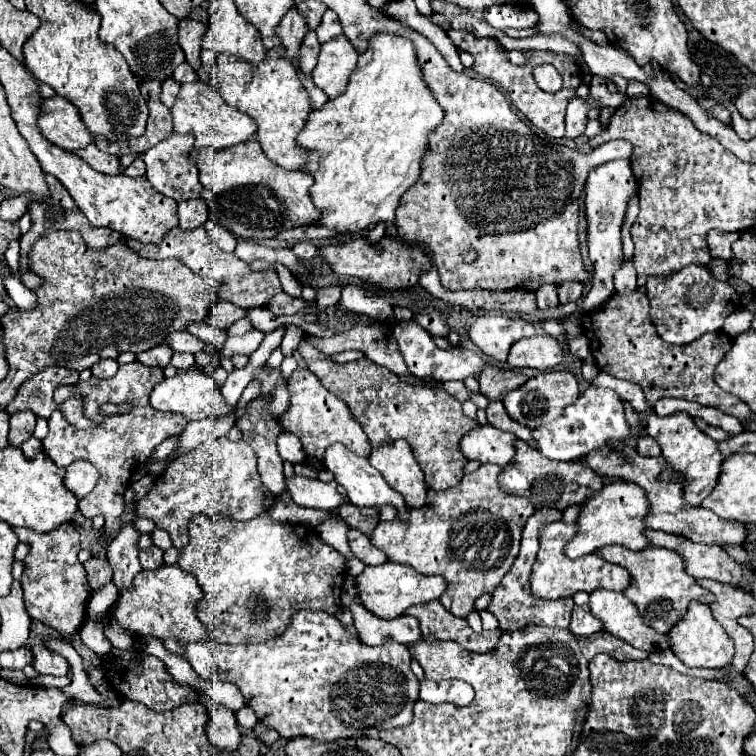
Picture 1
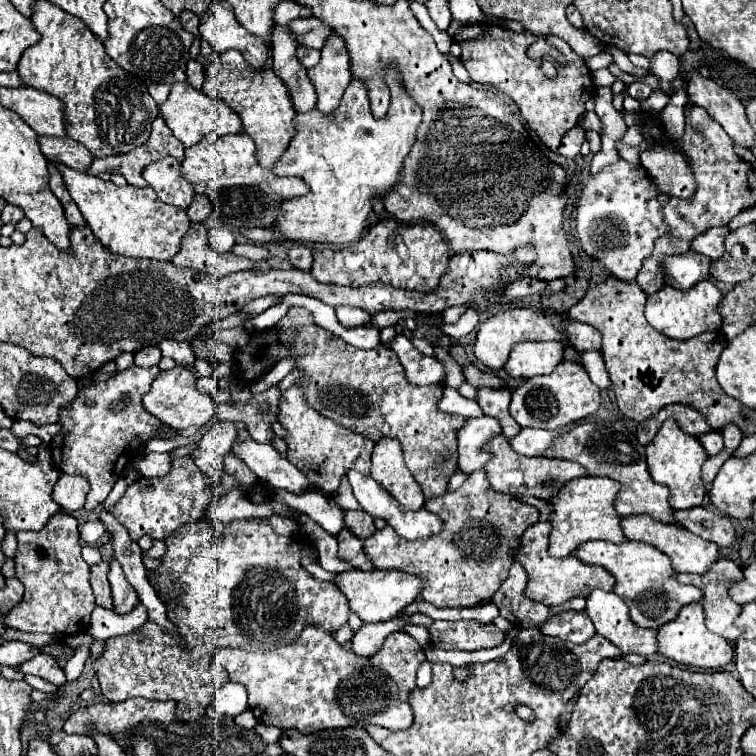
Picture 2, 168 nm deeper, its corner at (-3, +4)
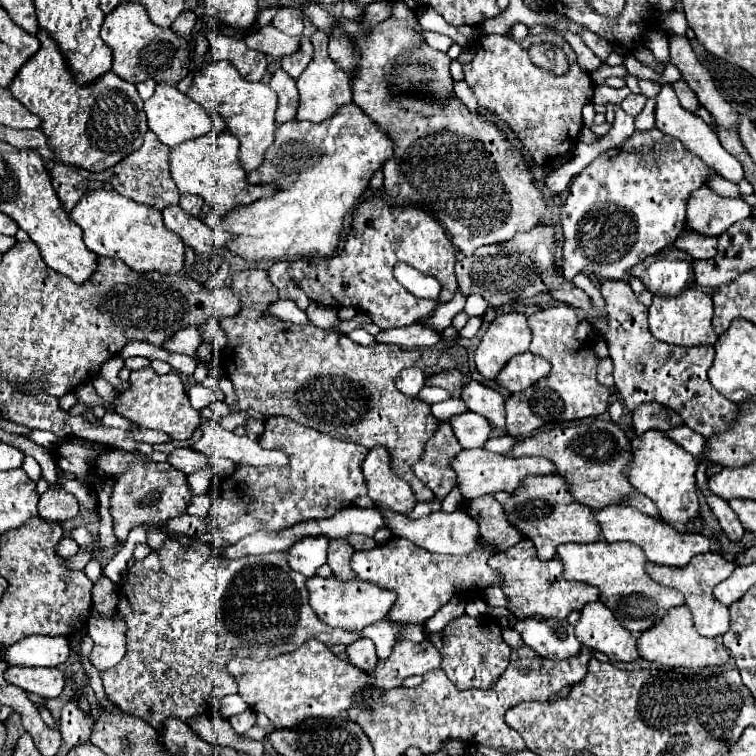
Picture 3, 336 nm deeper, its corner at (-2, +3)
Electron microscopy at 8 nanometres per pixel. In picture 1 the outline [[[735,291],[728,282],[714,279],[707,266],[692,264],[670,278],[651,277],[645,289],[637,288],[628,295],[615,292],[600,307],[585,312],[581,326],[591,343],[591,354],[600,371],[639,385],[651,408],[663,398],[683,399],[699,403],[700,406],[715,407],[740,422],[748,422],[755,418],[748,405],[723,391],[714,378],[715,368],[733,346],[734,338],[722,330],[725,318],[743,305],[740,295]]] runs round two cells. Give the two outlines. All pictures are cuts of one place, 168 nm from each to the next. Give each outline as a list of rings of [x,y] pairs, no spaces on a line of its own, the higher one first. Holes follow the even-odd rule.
[[[692,264],[677,271],[670,278],[657,276],[645,285],[649,301],[649,317],[663,341],[684,345],[713,331],[722,330],[725,318],[742,306],[742,299],[728,282],[714,279],[707,266]]]
[[[640,288],[628,295],[615,292],[600,307],[585,312],[582,321],[585,336],[591,343],[592,357],[600,371],[639,385],[651,408],[663,398],[683,399],[699,403],[700,406],[720,409],[722,413],[732,415],[740,422],[754,420],[754,413],[748,405],[715,383],[715,368],[730,351],[734,340],[723,330],[705,333],[699,339],[684,345],[672,345],[663,341],[649,317],[649,301],[645,289]]]

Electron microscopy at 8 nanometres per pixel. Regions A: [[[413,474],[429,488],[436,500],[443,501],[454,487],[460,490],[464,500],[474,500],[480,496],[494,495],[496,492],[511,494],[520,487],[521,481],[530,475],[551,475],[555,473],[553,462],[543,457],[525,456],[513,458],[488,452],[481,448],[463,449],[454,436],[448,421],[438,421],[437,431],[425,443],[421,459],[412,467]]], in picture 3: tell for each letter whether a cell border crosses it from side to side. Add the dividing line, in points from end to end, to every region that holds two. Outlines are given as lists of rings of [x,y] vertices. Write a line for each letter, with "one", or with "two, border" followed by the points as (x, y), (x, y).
A: two, border (464, 449), (449, 463), (454, 473), (455, 486)

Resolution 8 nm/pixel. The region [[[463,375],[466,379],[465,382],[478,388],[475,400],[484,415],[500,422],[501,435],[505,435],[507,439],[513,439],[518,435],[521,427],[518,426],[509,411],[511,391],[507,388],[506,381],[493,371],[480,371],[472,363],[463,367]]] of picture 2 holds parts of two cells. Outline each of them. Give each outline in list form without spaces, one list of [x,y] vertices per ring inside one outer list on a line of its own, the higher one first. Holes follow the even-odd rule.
[[[472,363],[463,367],[463,375],[466,379],[465,382],[474,385],[474,388],[481,389],[482,387],[488,387],[490,389],[496,389],[507,387],[506,381],[498,377],[493,371],[480,371]]]
[[[482,387],[477,391],[477,405],[480,406],[484,415],[500,422],[502,434],[507,439],[513,439],[519,434],[521,427],[518,426],[514,417],[510,414],[509,404],[511,391],[507,387],[490,389]]]

